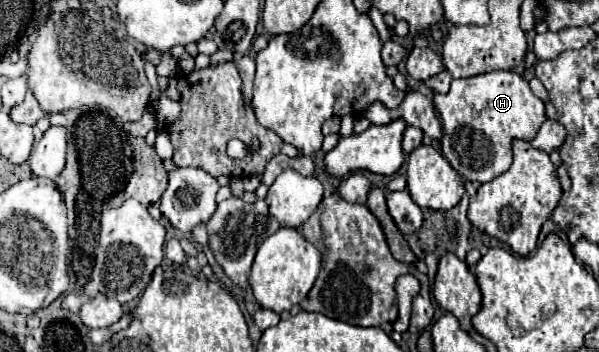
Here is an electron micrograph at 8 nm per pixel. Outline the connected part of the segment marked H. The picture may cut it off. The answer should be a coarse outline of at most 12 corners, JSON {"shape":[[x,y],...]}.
{"shape":[[514,71],[434,95],[444,159],[488,183],[532,141],[542,99]]}

